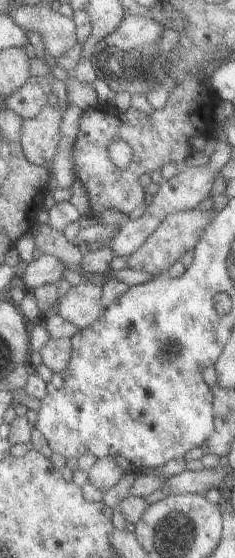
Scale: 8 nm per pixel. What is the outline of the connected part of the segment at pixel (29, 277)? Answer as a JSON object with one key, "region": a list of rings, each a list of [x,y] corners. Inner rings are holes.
{"region":[[[42,254],[32,259],[20,274],[21,282],[29,288],[37,288],[45,283],[55,282],[62,278],[64,263],[51,255]]]}

